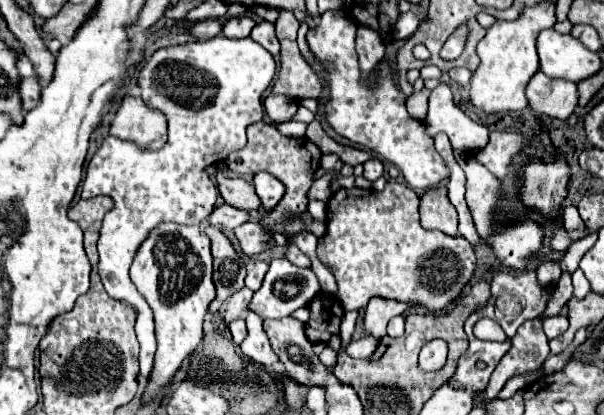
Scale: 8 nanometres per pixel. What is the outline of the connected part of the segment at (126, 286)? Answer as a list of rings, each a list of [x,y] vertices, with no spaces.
[[[218,34],[212,40],[206,42],[194,42],[184,46],[170,46],[154,52],[154,56],[144,64],[138,76],[138,84],[142,88],[142,100],[168,118],[168,142],[164,148],[152,152],[146,148],[140,148],[128,140],[121,140],[114,136],[108,136],[100,150],[94,154],[86,168],[86,178],[82,182],[82,198],[94,198],[94,196],[110,196],[114,200],[112,210],[108,216],[104,216],[104,224],[98,238],[98,254],[100,254],[100,278],[104,282],[104,288],[108,296],[128,302],[138,310],[136,320],[136,334],[140,340],[139,372],[142,376],[148,376],[154,362],[156,352],[156,336],[154,336],[154,320],[152,310],[146,304],[146,300],[140,296],[136,286],[132,284],[128,276],[128,268],[132,264],[132,258],[142,244],[142,240],[148,236],[152,228],[156,228],[162,222],[176,222],[184,226],[194,226],[204,222],[216,202],[216,186],[208,178],[206,168],[218,162],[224,162],[230,152],[236,152],[244,148],[246,144],[246,128],[254,122],[260,122],[264,118],[264,104],[262,94],[270,86],[276,74],[276,62],[272,54],[268,54],[258,42],[252,38],[240,38],[230,40],[222,34]]]

